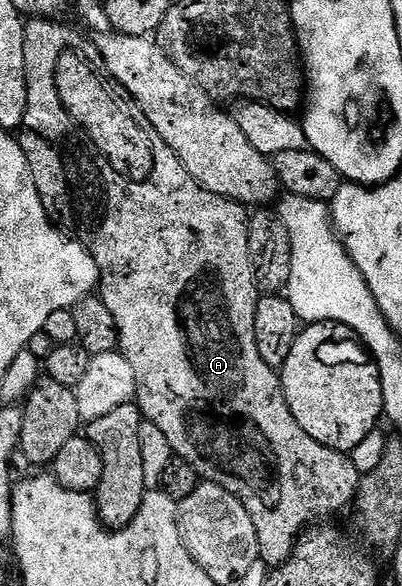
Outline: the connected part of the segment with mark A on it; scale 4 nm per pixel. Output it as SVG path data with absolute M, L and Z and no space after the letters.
M32 18L24 25L26 118L19 129L18 139L26 154L26 162L30 166L34 186L42 198L42 206L48 211L48 215L53 221L73 220L76 223L77 233L75 232L75 235L80 243L88 249L88 253L98 266L100 271L98 295L102 302L106 302L106 306L110 309L110 314L118 326L118 338L120 339L118 351L126 358L126 362L130 362L130 370L134 370L134 378L137 383L134 400L140 406L143 419L149 424L158 426L158 430L162 430L162 434L166 434L166 442L170 442L173 453L190 466L194 466L194 470L207 483L217 484L230 490L230 494L234 494L234 498L238 498L238 502L242 502L242 506L246 506L246 514L250 514L250 522L254 522L254 530L258 530L260 559L268 565L269 569L277 568L278 565L286 562L286 558L290 558L298 537L309 525L313 522L327 521L324 520L327 516L338 515L347 504L349 507L355 501L361 475L354 468L351 455L322 446L322 442L310 438L310 434L306 434L306 430L302 430L302 426L298 426L284 397L284 385L280 382L277 369L266 366L266 362L262 362L262 354L258 354L258 342L254 338L254 314L256 313L258 289L248 245L250 216L245 205L236 200L222 198L218 194L210 194L210 190L206 190L198 182L194 182L194 178L190 178L186 166L182 166L178 154L174 154L174 150L170 150L170 146L166 146L166 142L159 139L154 144L154 155L150 160L152 173L149 174L148 180L119 176L112 169L112 165L100 155L100 151L92 147L91 143L85 142L83 139L80 139L81 141L68 140L71 138L72 132L74 133L74 125L68 119L68 111L62 106L56 93L56 67L60 53L64 51L66 44L65 41L56 40L56 36L60 36L64 32L63 26L56 23L60 22L53 22L48 18Z

